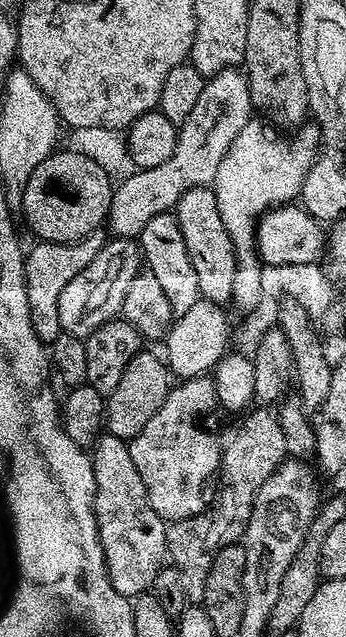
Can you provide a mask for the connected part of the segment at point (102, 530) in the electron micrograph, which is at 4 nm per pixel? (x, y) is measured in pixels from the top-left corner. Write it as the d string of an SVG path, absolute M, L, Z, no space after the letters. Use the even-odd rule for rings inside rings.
M104 432L95 440L90 459L95 480L95 522L99 528L99 542L103 548L103 561L107 565L107 574L113 587L117 587L121 595L134 599L154 586L156 575L164 568L167 557L168 522L162 521L157 511L153 511L145 485L141 483L141 475L137 475L137 467L129 455L126 441L117 435Z

